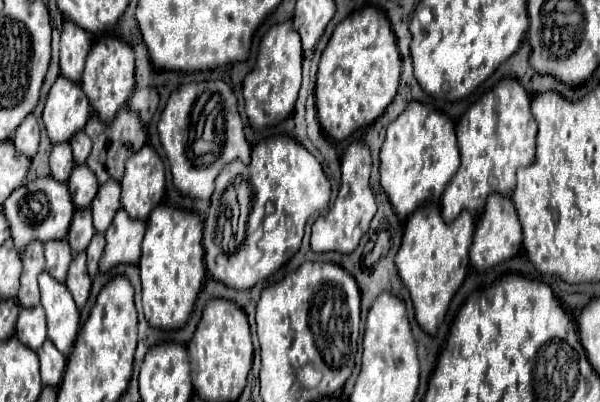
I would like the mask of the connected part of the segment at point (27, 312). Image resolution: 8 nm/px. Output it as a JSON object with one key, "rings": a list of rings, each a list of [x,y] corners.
{"rings":[[[43,306],[21,308],[19,320],[17,320],[17,338],[33,350],[41,348],[41,344],[47,338],[47,322],[45,322]]]}

